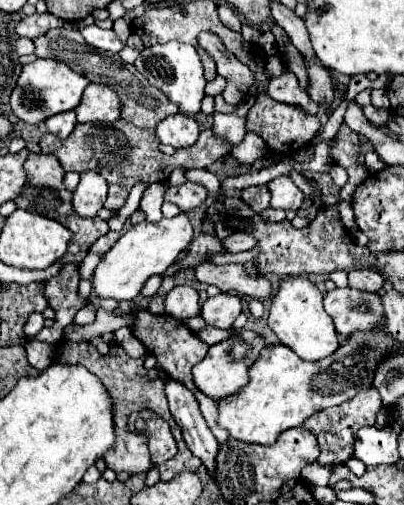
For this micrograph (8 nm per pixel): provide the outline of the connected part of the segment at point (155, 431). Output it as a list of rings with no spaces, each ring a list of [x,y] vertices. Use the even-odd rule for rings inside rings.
[[[138,412],[138,414],[132,414],[128,420],[130,420],[130,430],[136,432],[134,428],[134,422],[136,422],[136,416],[138,418],[144,418],[146,420],[146,434],[148,434],[148,444],[150,446],[158,446],[158,450],[152,450],[150,448],[150,454],[152,454],[152,462],[154,464],[162,464],[170,458],[176,456],[178,448],[176,448],[176,440],[170,432],[170,426],[166,420],[162,420],[162,416],[158,416],[156,412]]]

